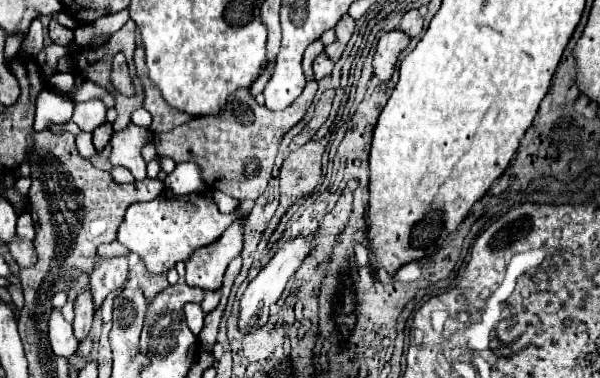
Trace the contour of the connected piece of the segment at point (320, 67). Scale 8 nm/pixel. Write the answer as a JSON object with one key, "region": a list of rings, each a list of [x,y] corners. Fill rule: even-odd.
{"region":[[[317,56],[315,62],[313,62],[313,72],[315,72],[315,78],[321,80],[323,76],[327,76],[329,72],[333,70],[333,62],[327,58],[327,56]]]}

